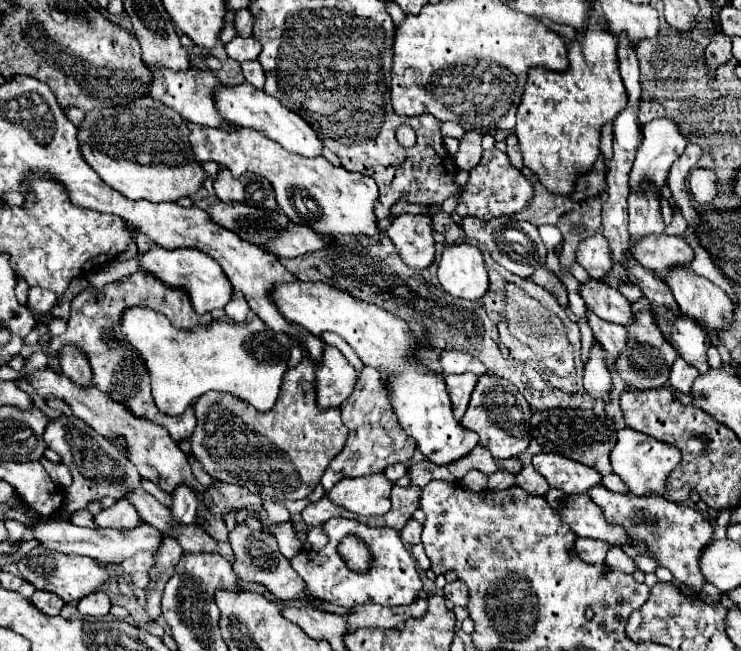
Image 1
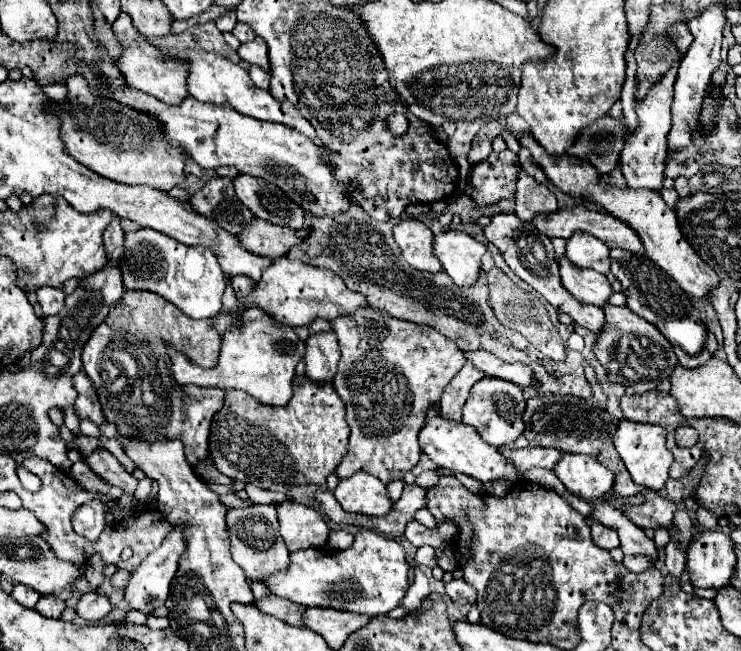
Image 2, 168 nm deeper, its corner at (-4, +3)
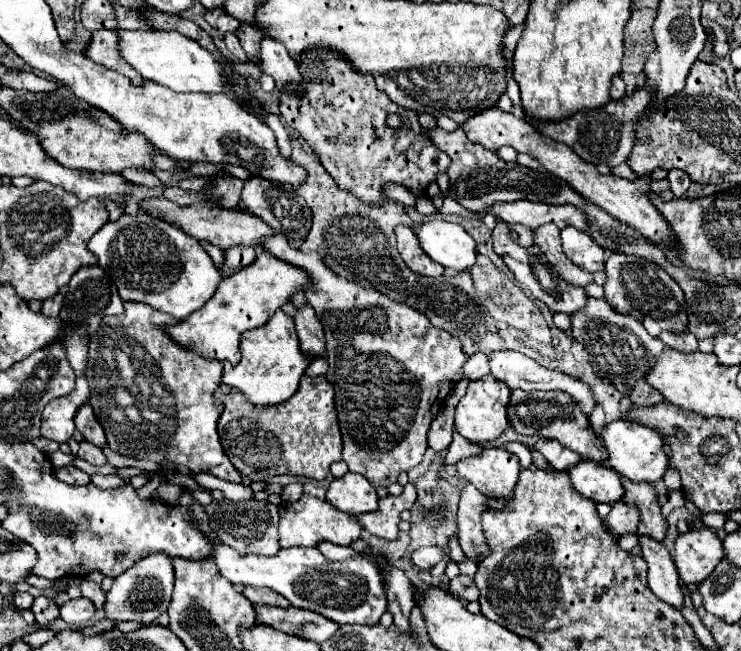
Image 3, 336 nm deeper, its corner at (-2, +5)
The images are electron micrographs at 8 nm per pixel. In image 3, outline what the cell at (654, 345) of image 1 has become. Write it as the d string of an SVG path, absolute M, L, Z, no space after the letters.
M588 300L584 310L578 310L572 316L572 336L574 340L582 342L594 372L604 380L620 390L634 386L638 380L646 378L652 370L656 358L664 352L664 342L654 338L646 332L644 324L632 316L618 314L606 300Z

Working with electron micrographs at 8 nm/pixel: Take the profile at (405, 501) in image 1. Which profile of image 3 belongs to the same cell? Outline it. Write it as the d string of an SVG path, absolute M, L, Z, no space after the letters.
M408 482L400 496L386 496L386 498L382 498L376 512L360 514L360 516L356 516L356 520L370 534L386 538L386 540L396 540L398 532L400 532L398 530L400 514L404 510L412 510L414 502L416 502L416 488L414 488L414 484Z

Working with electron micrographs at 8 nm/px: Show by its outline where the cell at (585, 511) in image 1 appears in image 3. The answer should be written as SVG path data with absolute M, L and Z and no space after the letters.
M638 536L638 544L642 548L642 556L648 564L648 584L650 590L668 602L674 608L682 608L682 592L678 586L678 572L672 562L670 552L662 542L656 542L648 536Z

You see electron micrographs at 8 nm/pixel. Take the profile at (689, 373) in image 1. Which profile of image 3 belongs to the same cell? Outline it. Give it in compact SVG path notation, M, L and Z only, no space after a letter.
M688 332L688 334L660 334L658 336L668 348L676 348L680 352L696 352L698 350L698 340Z

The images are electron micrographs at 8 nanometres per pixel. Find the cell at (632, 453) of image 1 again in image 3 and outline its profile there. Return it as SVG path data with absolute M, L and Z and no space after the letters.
M616 420L610 426L606 426L600 434L606 442L606 448L610 452L610 466L630 478L632 482L656 482L664 476L666 468L668 468L668 458L662 450L662 438L660 434L656 434L656 430L636 424L636 422L628 422L628 420Z

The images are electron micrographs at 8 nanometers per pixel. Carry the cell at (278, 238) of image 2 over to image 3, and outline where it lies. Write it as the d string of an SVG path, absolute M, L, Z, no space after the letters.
M148 198L140 202L140 208L144 208L146 212L158 214L158 218L164 218L170 224L180 226L188 236L196 238L196 240L208 240L210 244L220 246L222 250L228 250L232 246L252 246L258 248L260 242L264 238L270 238L274 232L270 226L266 226L264 222L260 222L256 216L248 214L248 212L230 212L224 208L216 208L210 204L196 204L196 206L176 206L174 202L168 202L166 198Z

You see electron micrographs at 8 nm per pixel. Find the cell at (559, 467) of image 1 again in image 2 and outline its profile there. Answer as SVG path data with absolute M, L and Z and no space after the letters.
M582 454L562 456L554 474L572 494L584 500L596 500L614 488L614 472L598 460Z

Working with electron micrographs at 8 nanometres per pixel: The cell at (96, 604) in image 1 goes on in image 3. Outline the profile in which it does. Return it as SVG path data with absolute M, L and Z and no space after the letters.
M88 598L68 600L64 606L60 606L60 618L66 620L68 624L72 624L72 626L88 624L90 618L94 616L94 612L96 612L96 606Z

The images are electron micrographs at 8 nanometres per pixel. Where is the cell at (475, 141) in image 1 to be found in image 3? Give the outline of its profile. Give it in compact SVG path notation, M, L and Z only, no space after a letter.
M492 108L492 110L484 110L484 114L476 114L472 116L466 124L464 124L464 132L468 136L470 142L484 146L486 150L496 152L500 146L508 144L512 146L516 152L526 152L532 158L536 158L550 174L558 176L560 180L564 180L574 192L578 192L584 200L592 202L594 206L602 208L604 212L608 212L612 218L620 220L622 224L628 224L630 228L634 228L636 232L640 232L644 238L648 238L654 246L658 246L664 254L668 252L678 252L680 244L670 228L670 224L664 220L664 216L656 210L656 206L650 202L650 182L642 182L642 180L626 180L626 178L618 178L614 174L600 174L596 170L594 164L584 162L576 152L572 152L568 146L564 146L562 142L556 142L544 134L540 134L538 130L534 130L534 126L524 120L524 118L516 118L514 114L502 112L500 108Z

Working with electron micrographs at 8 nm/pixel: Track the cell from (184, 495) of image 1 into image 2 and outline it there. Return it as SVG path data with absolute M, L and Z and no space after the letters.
M174 526L174 530L166 536L162 546L158 550L150 552L150 556L146 556L146 560L142 560L142 564L132 572L132 576L124 588L124 598L132 610L138 610L138 612L150 616L152 610L164 606L164 602L170 594L170 582L178 568L178 558L184 550L186 550L186 540L184 540L182 528Z

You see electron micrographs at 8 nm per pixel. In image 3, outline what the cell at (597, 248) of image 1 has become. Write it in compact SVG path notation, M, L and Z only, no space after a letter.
M568 226L562 230L562 250L564 254L586 272L604 270L604 248L598 246L588 232Z

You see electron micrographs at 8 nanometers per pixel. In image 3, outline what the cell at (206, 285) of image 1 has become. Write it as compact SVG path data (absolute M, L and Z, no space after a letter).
M146 212L136 216L122 214L116 222L104 224L90 238L88 248L98 256L98 264L106 274L114 278L122 300L144 302L176 318L188 318L200 310L222 280L212 258L196 238Z

